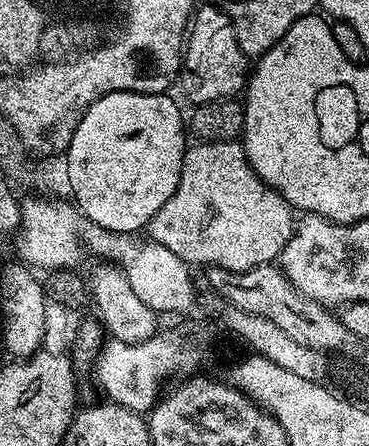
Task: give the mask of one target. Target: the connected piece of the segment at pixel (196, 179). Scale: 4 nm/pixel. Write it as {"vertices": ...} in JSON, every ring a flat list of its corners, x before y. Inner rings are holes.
{"vertices":[[199,141,194,145,182,157,182,171,176,192,172,192,172,196,164,200,164,208,160,208,156,216,152,216,148,227,149,241,162,244,164,248,168,248,168,252,176,252,180,260,195,267,219,266,232,272,242,272,273,263,281,255,284,244,288,244,294,234,295,211,271,186,262,182,260,176,256,176,256,172,248,164,241,141]]}

